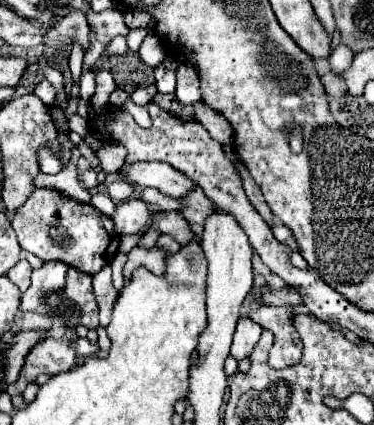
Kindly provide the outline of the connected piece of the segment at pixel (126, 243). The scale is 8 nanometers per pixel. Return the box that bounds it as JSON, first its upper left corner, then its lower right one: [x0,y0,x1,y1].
[119,231,145,253]

